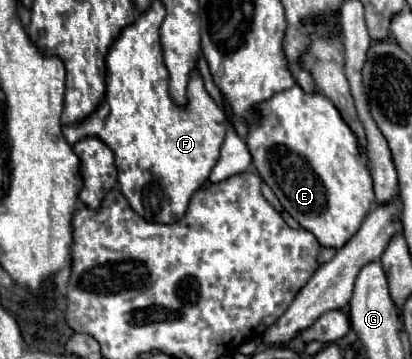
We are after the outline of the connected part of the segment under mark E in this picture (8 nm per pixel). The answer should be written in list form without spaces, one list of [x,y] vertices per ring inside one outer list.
[[[299,85],[293,89],[273,95],[273,99],[259,105],[261,119],[249,125],[247,147],[253,155],[253,165],[257,167],[261,179],[273,189],[283,209],[307,231],[311,231],[321,247],[341,249],[353,233],[361,227],[361,221],[369,215],[371,203],[375,203],[373,179],[369,169],[369,157],[359,145],[357,135],[343,121],[337,107],[321,93],[305,93]]]

